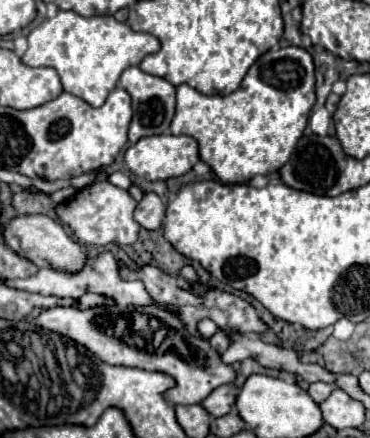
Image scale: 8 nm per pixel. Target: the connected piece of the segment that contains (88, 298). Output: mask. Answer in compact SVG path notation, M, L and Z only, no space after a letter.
M86 293L78 299L78 309L86 309L86 307L98 307L98 305L114 305L114 301L110 297L104 295L94 295L94 293Z

